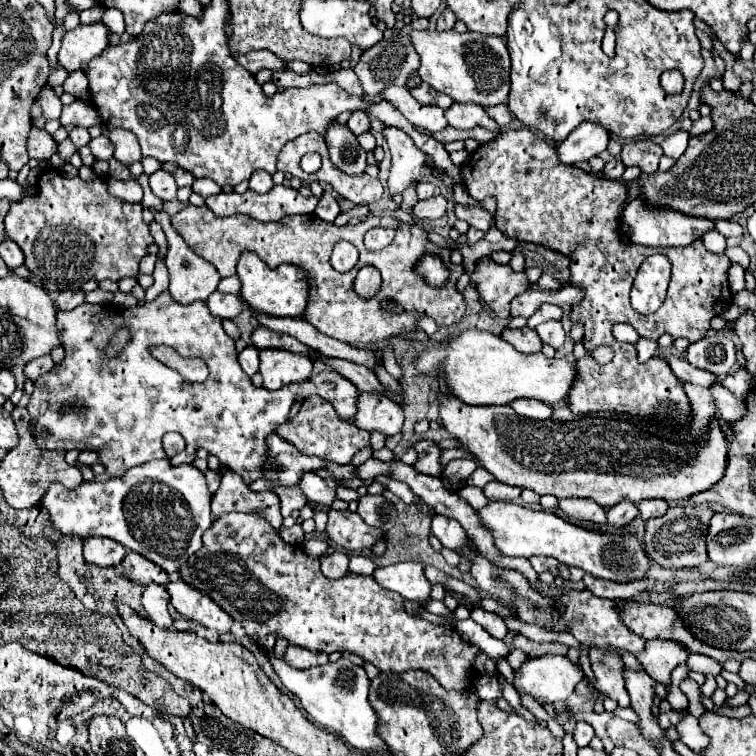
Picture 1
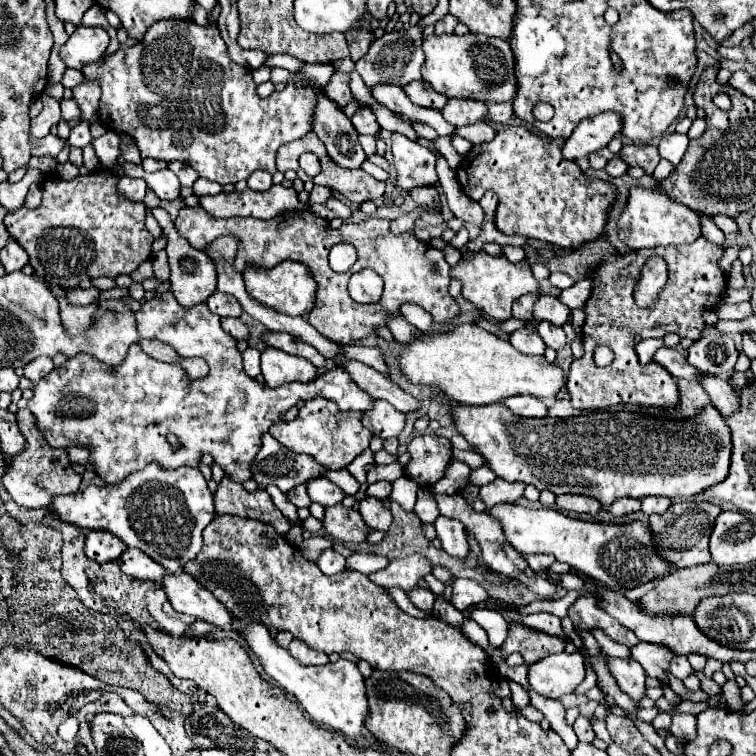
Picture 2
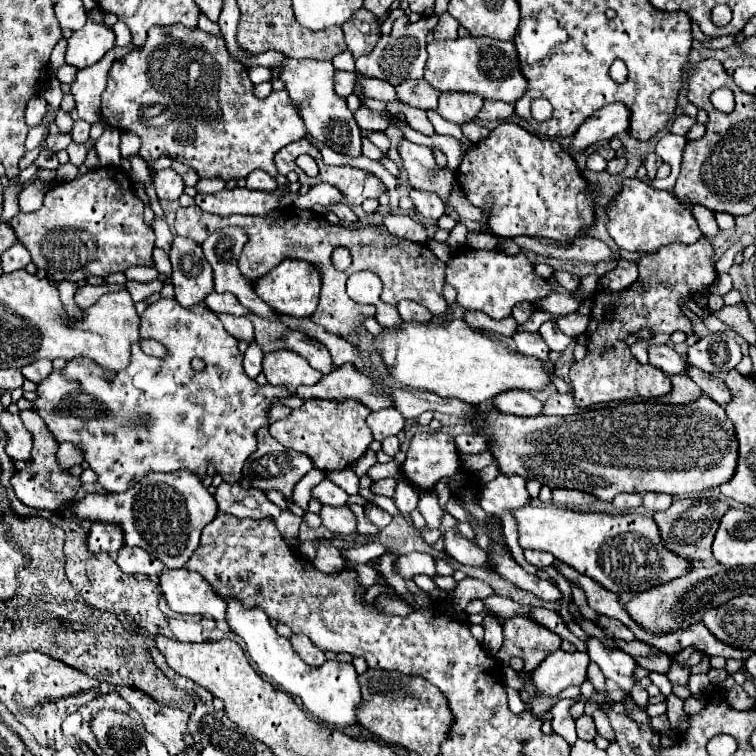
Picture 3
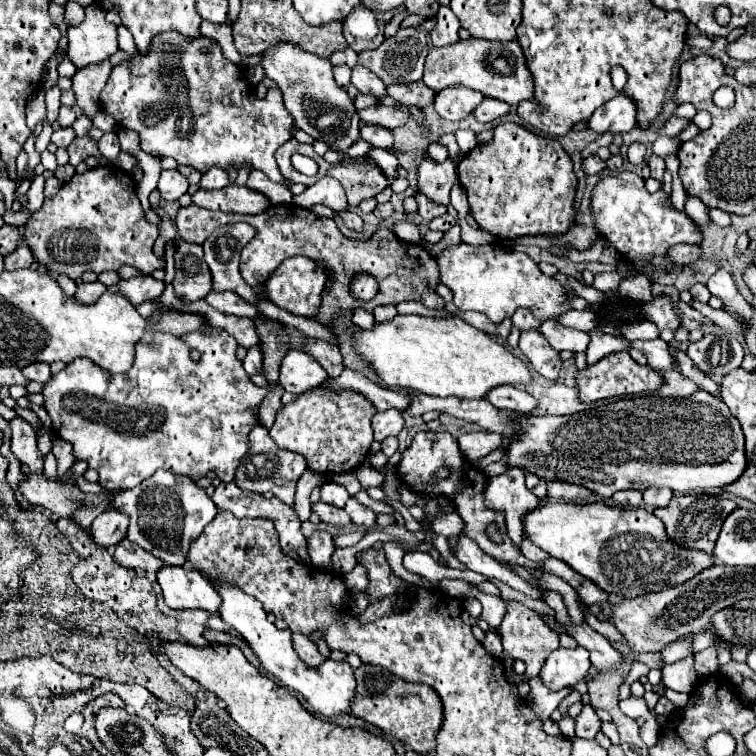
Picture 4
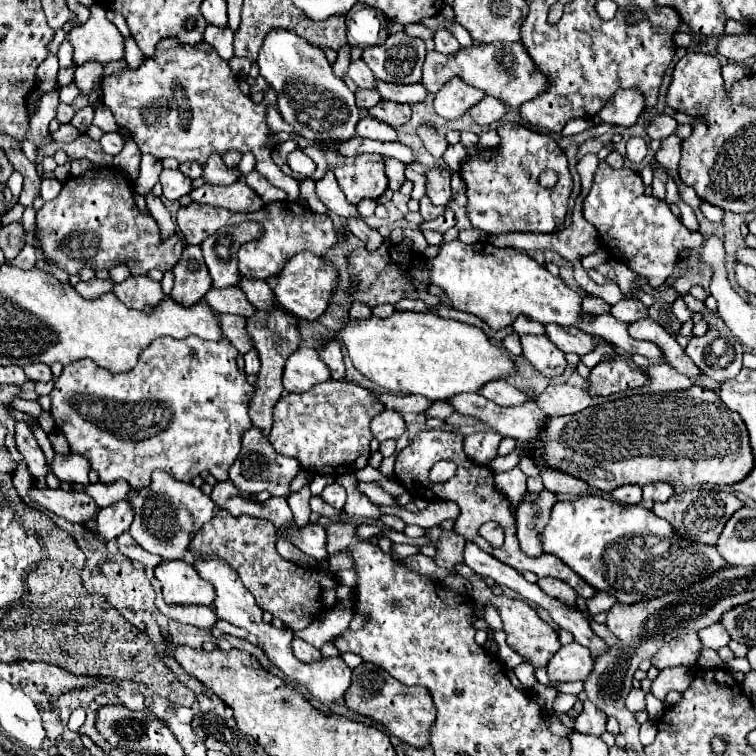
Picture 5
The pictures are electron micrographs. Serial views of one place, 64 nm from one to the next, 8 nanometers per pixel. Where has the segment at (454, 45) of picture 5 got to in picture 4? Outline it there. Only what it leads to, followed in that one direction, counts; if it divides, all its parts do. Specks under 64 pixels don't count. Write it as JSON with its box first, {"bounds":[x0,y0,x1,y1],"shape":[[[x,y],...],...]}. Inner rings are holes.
{"bounds":[430,6,460,46],"shape":[[[442,6],[436,14],[436,20],[438,24],[434,26],[434,30],[430,32],[430,38],[432,38],[432,44],[434,46],[444,46],[444,44],[454,44],[458,38],[458,30],[460,30],[460,24],[458,24],[458,18],[452,14],[450,8]]]}

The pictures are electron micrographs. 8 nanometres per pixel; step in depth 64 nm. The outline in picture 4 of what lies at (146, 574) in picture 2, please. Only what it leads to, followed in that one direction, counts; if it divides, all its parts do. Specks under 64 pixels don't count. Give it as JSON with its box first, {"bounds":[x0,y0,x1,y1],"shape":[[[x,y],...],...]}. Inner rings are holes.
{"bounds":[114,540,162,572],"shape":[[[122,540],[116,546],[114,558],[116,562],[124,564],[124,568],[136,568],[144,572],[158,572],[158,568],[162,568],[162,562],[156,560],[156,556],[144,552],[138,544],[132,544],[128,540]]]}

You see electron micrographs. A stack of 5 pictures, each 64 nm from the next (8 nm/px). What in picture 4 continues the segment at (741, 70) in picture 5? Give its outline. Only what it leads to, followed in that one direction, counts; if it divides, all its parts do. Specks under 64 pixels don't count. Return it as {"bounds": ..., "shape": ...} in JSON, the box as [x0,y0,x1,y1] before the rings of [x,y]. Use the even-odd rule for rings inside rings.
{"bounds":[713,87,735,109],"shape":[[[720,87],[713,95],[716,106],[722,109],[729,109],[735,102],[735,94],[730,87]]]}

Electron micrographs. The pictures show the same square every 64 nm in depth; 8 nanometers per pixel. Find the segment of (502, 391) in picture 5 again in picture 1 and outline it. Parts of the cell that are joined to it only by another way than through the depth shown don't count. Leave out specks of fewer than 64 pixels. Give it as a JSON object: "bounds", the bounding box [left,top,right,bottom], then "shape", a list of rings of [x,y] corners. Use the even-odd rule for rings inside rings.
{"bounds":[510,400,552,420],"shape":[[[516,400],[510,404],[514,408],[514,412],[518,416],[524,416],[524,418],[532,418],[532,420],[546,420],[552,416],[552,408],[546,406],[544,402],[536,402],[536,400]]]}

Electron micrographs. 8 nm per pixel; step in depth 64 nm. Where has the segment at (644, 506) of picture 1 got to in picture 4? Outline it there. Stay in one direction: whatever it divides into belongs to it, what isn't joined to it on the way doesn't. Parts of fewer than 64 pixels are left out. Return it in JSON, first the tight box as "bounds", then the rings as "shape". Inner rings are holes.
{"bounds":[644,488,672,508],"shape":[[[668,488],[644,490],[644,504],[650,508],[664,508],[670,500],[672,500],[672,490],[668,490]]]}

